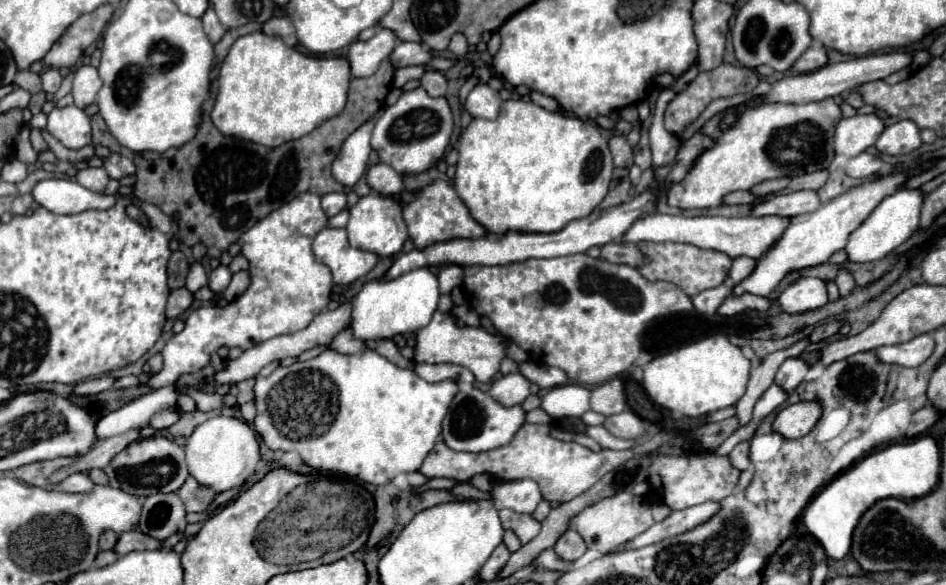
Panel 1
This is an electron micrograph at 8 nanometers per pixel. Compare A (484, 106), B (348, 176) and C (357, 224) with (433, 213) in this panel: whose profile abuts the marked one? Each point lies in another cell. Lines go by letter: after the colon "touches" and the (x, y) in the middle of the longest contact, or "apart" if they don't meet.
A: apart
B: apart
C: touches (404, 221)

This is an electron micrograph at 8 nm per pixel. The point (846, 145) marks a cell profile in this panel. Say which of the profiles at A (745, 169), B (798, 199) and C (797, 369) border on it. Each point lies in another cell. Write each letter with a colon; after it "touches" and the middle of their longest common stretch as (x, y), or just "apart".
A: touches (837, 124)
B: apart
C: apart

